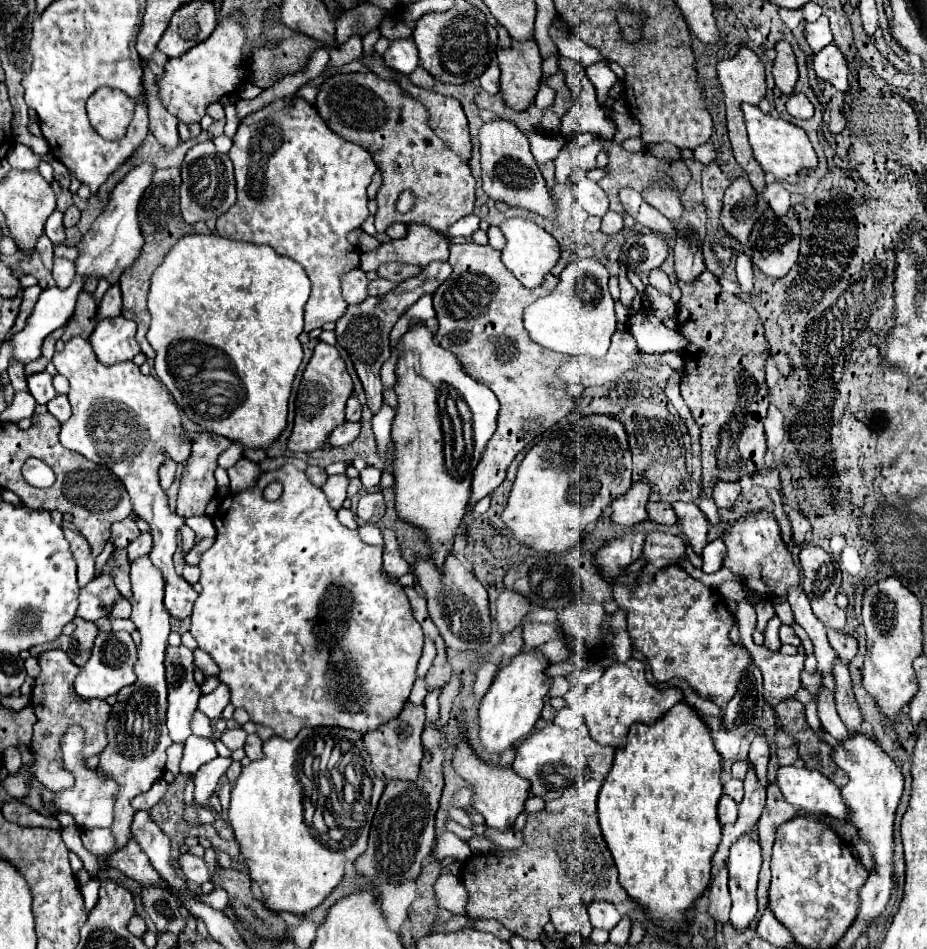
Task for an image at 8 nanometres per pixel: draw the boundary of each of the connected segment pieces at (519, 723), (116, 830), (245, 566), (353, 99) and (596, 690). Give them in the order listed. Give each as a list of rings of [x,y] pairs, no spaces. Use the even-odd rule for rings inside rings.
[[[532,648],[518,652],[510,664],[496,674],[490,690],[480,702],[480,740],[490,754],[502,754],[508,746],[516,746],[534,730],[544,706],[544,698],[550,690],[550,678],[546,676],[548,666],[546,656]]]
[[[138,558],[136,562],[132,562],[132,592],[134,592],[134,596],[132,596],[132,616],[130,616],[130,620],[136,624],[136,628],[138,628],[138,632],[140,632],[140,636],[142,636],[142,644],[140,644],[140,648],[138,648],[138,660],[136,660],[136,666],[134,666],[134,672],[136,672],[136,682],[134,682],[134,684],[130,684],[130,686],[124,686],[124,688],[122,688],[122,690],[116,694],[116,704],[112,706],[110,718],[108,718],[108,722],[106,722],[108,746],[104,748],[104,752],[100,752],[100,764],[98,764],[98,768],[96,768],[96,772],[98,772],[100,776],[112,778],[112,780],[118,784],[118,794],[116,794],[116,804],[114,804],[116,812],[114,812],[114,822],[112,822],[112,826],[110,826],[110,830],[112,830],[112,836],[114,836],[114,840],[116,840],[116,846],[114,846],[114,850],[110,850],[108,854],[112,854],[112,852],[118,852],[118,850],[122,850],[122,848],[128,844],[128,840],[130,840],[130,824],[132,824],[132,816],[134,816],[134,808],[130,806],[130,800],[132,800],[134,796],[142,794],[142,792],[148,792],[148,790],[150,790],[150,786],[152,786],[156,780],[160,780],[160,778],[164,776],[164,764],[166,764],[166,748],[172,744],[172,740],[170,740],[170,736],[168,736],[166,720],[164,720],[164,708],[166,708],[164,648],[166,648],[166,644],[168,644],[168,634],[170,634],[170,614],[168,614],[168,612],[166,612],[166,608],[164,608],[164,580],[162,580],[162,576],[160,576],[158,568],[154,568],[154,564],[150,562],[150,558]]]
[[[292,464],[276,470],[276,472],[266,472],[258,478],[256,486],[230,494],[222,500],[218,512],[212,516],[214,528],[216,528],[216,540],[214,544],[204,552],[200,560],[200,584],[202,592],[198,600],[194,602],[192,610],[192,626],[190,634],[196,638],[198,648],[204,650],[206,654],[212,656],[212,660],[220,666],[218,680],[228,686],[230,690],[230,702],[236,708],[244,708],[254,724],[264,724],[270,726],[276,736],[280,738],[294,738],[302,728],[316,728],[316,726],[338,726],[338,728],[348,728],[360,734],[366,734],[370,730],[376,730],[378,726],[394,720],[400,716],[414,680],[416,680],[416,666],[422,656],[422,644],[424,644],[424,634],[420,624],[416,624],[408,598],[404,594],[402,584],[398,578],[390,576],[384,566],[382,566],[382,548],[380,546],[370,546],[364,544],[354,530],[348,530],[336,520],[336,510],[330,508],[324,492],[314,486],[304,472],[296,470]],[[272,482],[282,484],[282,494],[278,500],[266,500],[264,498],[264,488]]]
[[[352,72],[352,74],[334,74],[324,80],[324,84],[318,90],[316,96],[316,108],[328,128],[332,128],[338,136],[344,140],[350,140],[354,144],[360,144],[372,154],[374,164],[382,172],[382,186],[378,188],[376,202],[378,212],[374,226],[378,232],[384,232],[392,222],[422,222],[436,230],[448,230],[454,222],[458,222],[462,216],[472,214],[474,208],[474,176],[470,174],[468,164],[464,164],[456,154],[452,154],[450,148],[444,148],[444,142],[432,134],[428,128],[428,114],[424,114],[424,108],[420,102],[414,102],[410,96],[404,96],[404,92],[396,90],[392,82],[380,80],[372,72]],[[410,190],[416,198],[416,204],[410,212],[400,214],[396,210],[398,196]]]
[[[630,658],[624,664],[612,664],[612,668],[606,668],[604,676],[598,682],[588,686],[586,694],[582,696],[582,712],[590,728],[592,740],[596,740],[598,744],[608,744],[612,748],[624,748],[626,734],[634,722],[654,724],[674,704],[682,700],[684,694],[680,688],[670,686],[666,690],[660,690],[652,686],[644,676],[644,664],[640,660]]]

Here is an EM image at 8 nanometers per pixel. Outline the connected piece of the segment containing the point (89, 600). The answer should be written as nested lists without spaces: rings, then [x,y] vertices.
[[[100,576],[88,582],[80,590],[80,606],[78,606],[78,616],[84,620],[100,620],[110,614],[114,608],[116,600],[120,598],[120,592],[112,584],[110,576]]]

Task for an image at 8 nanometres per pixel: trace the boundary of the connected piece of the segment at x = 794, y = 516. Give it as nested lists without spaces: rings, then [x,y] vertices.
[[[790,510],[788,518],[790,518],[790,524],[792,524],[792,532],[794,532],[792,534],[792,542],[794,544],[804,544],[806,542],[806,534],[810,532],[808,518],[798,510]]]

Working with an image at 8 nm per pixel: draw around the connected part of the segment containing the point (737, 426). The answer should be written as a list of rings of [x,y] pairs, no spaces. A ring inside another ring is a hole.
[[[704,270],[694,282],[678,280],[678,286],[682,290],[682,298],[678,302],[678,330],[688,338],[688,346],[684,348],[680,394],[702,430],[702,496],[712,496],[712,488],[718,480],[740,480],[740,476],[752,476],[764,466],[764,418],[768,410],[764,378],[770,344],[764,336],[758,312],[738,296],[724,292],[718,278],[708,270]]]

